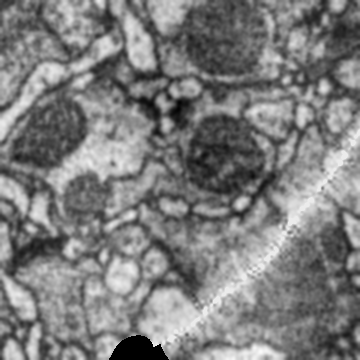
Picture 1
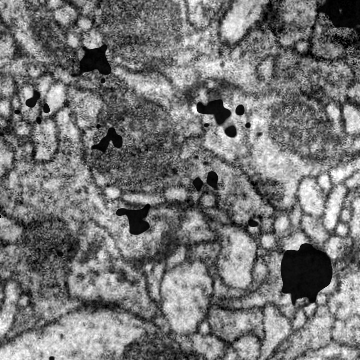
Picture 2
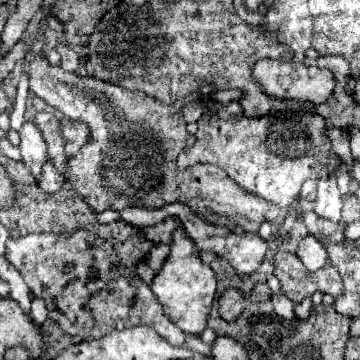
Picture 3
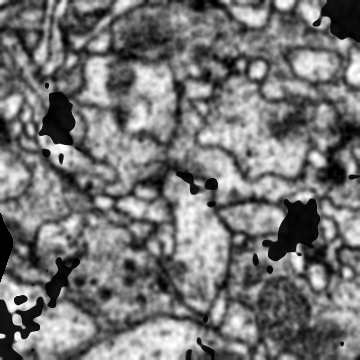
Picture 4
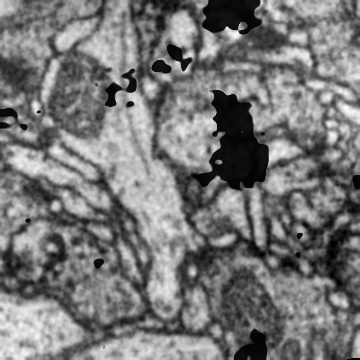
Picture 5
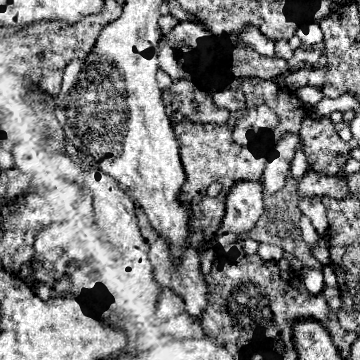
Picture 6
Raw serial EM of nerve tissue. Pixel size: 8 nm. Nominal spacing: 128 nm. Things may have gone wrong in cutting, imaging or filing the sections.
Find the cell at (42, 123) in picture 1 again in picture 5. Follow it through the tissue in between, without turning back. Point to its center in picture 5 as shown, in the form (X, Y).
(191, 136)

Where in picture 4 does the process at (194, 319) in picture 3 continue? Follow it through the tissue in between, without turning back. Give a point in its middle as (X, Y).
(197, 269)

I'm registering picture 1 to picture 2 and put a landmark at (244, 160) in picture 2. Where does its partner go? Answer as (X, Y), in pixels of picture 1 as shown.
(118, 166)

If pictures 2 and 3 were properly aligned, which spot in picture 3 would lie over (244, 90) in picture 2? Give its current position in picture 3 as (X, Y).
(243, 102)

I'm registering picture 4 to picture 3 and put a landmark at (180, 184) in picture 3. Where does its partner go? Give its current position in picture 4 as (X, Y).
(196, 167)

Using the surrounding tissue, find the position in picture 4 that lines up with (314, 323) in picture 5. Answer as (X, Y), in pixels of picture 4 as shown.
(345, 320)

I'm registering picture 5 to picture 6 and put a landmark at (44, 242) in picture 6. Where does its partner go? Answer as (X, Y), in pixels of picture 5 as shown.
(25, 234)

